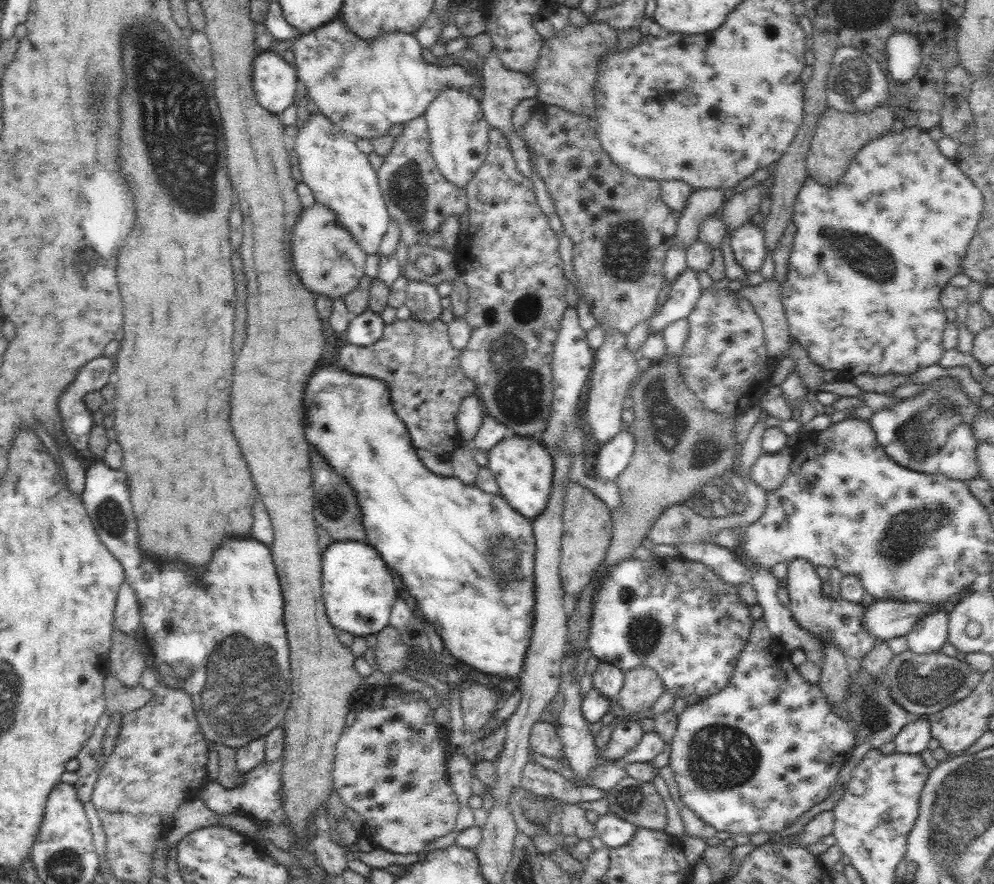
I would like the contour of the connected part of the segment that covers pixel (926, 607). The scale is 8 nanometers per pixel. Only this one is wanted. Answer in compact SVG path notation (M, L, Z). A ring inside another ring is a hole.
M956 594L942 602L934 604L910 604L910 602L894 602L892 600L874 600L874 603L864 610L864 628L872 636L884 641L891 640L901 635L906 636L914 627L916 620L924 615L930 615L938 609L951 610L953 604L958 602L962 594Z

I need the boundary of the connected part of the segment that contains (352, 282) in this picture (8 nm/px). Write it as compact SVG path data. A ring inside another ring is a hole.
M315 203L303 207L300 218L294 225L291 241L296 272L304 286L316 296L324 295L332 300L344 298L365 275L367 255L352 233L338 220L335 212L325 204Z

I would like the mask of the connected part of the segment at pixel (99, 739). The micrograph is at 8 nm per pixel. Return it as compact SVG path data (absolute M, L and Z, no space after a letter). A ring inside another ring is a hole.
M105 710L105 713L102 714L94 727L92 737L76 756L79 760L78 770L76 771L79 778L73 785L76 787L78 798L83 804L91 800L91 794L95 788L99 775L98 758L103 753L104 736L107 732L110 719L111 713Z

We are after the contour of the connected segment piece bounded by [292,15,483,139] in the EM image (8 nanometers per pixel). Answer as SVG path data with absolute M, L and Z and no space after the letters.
M339 15L312 32L303 33L294 41L292 50L297 78L304 82L311 106L331 119L332 124L352 139L386 136L393 125L404 124L425 115L429 104L449 86L465 90L480 87L483 90L483 78L466 73L467 69L461 65L452 63L447 67L439 67L421 48L414 33L395 30L381 34L373 40L364 40L349 30Z

